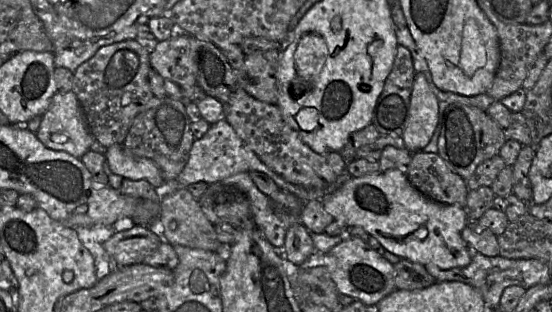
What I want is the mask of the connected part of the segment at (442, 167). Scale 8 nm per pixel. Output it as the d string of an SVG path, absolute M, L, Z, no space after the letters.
M413 152L407 177L426 198L441 204L466 206L466 180L452 171L438 153Z

